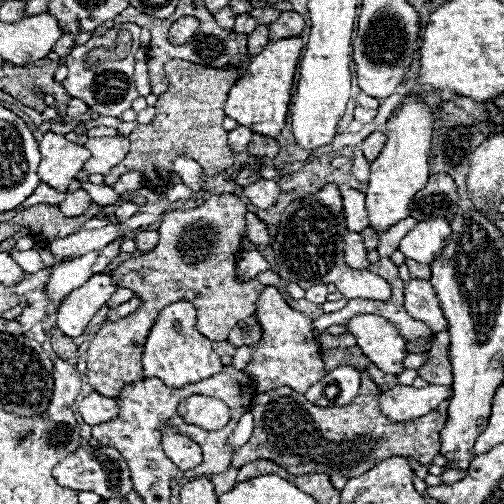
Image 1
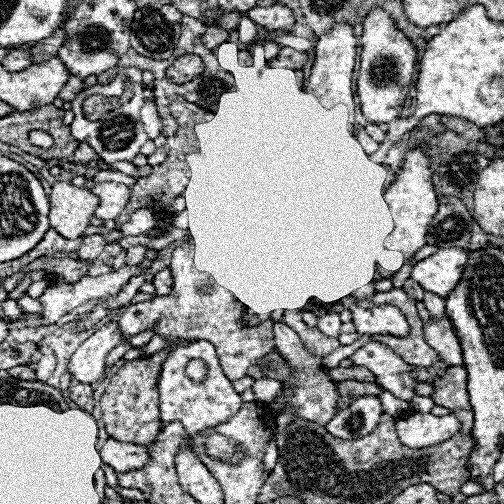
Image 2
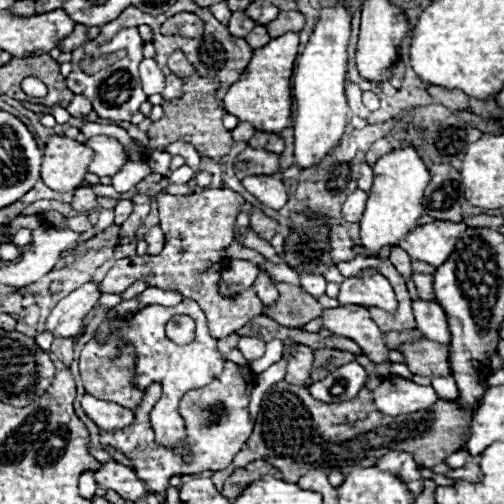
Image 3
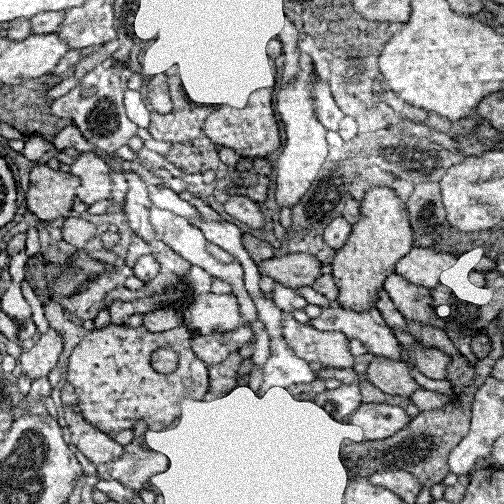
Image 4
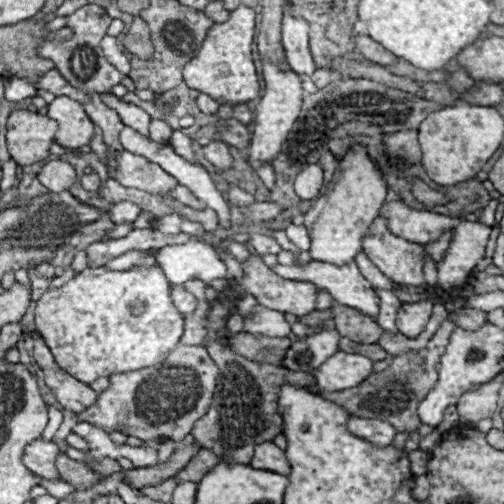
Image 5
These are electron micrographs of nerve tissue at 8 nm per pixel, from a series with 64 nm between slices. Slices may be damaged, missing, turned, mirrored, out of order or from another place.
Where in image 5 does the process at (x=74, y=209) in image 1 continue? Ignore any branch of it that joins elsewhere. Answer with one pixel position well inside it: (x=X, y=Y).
(x=57, y=176)

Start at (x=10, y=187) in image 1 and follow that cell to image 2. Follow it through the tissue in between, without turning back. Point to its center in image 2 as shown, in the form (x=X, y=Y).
(x=2, y=213)

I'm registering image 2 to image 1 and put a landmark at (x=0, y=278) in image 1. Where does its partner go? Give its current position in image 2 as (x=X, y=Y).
(x=15, y=328)

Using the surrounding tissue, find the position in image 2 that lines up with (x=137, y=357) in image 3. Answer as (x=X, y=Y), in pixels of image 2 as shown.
(x=155, y=400)

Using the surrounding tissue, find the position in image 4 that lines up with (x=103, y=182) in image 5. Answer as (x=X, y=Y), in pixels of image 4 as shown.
(x=128, y=236)

